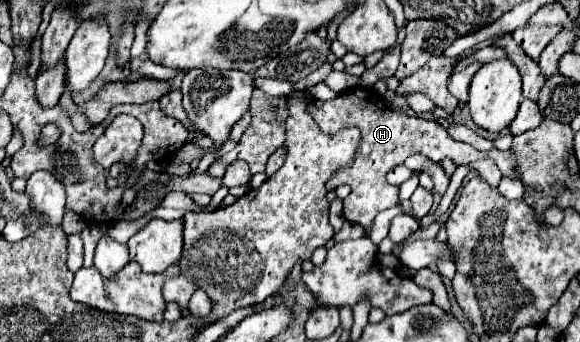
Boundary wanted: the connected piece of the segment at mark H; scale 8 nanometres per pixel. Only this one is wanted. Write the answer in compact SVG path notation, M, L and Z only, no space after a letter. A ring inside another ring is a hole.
M359 87L359 95L357 95L357 89L347 89L329 101L311 99L307 103L307 113L311 113L314 121L324 133L335 133L335 131L339 131L343 127L351 127L351 125L357 125L361 129L361 145L357 149L353 167L345 169L337 177L333 177L326 184L326 188L331 191L343 183L351 187L349 197L343 199L343 217L351 223L353 223L353 217L357 217L357 223L365 229L365 237L369 237L375 215L379 211L395 207L399 203L399 187L389 185L385 175L391 167L401 165L409 155L423 153L435 163L449 157L457 165L467 165L467 163L475 163L481 159L493 159L503 177L519 179L517 159L515 159L513 151L499 151L499 149L477 151L475 147L471 147L467 143L459 143L459 141L451 139L439 123L429 121L429 119L409 117L409 115L403 115L403 113L387 107L387 103L381 99L381 95L375 89Z

